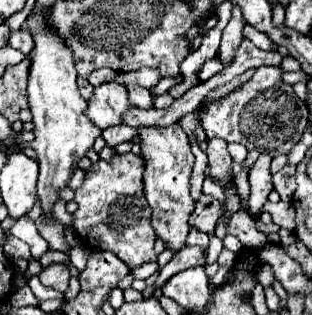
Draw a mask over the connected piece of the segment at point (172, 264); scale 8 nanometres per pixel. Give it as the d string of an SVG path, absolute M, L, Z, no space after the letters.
M188 245L186 249L178 251L166 263L166 267L160 269L160 275L156 279L156 287L162 287L172 275L176 275L188 267L196 267L196 265L206 265L206 249L198 249L198 245Z

